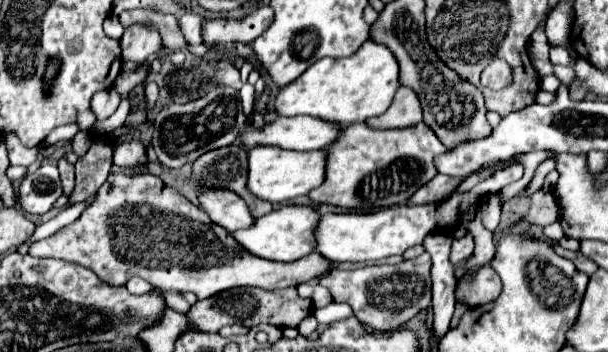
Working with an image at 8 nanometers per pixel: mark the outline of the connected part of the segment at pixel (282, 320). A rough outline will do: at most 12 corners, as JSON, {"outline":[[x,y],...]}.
{"outline":[[229,288],[185,314],[193,332],[293,326],[313,304],[297,288]]}

